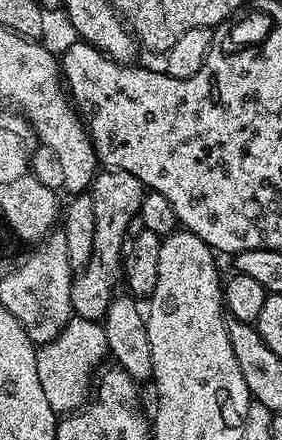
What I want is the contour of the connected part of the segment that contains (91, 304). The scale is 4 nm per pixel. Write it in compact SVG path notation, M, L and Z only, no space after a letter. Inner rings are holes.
M106 168L95 174L92 193L96 204L96 244L92 244L92 256L86 267L74 276L72 308L77 317L93 322L106 317L108 306L123 281L122 256L130 234L130 225L138 217L140 204L147 192L142 182L132 176L132 172Z

